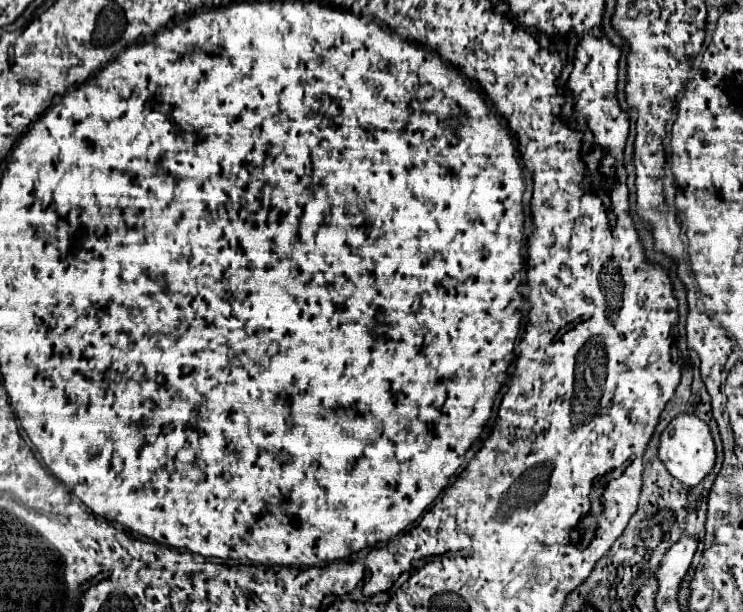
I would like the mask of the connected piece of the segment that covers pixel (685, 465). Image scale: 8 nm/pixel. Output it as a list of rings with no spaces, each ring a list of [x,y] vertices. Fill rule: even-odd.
[[[680,414],[676,416],[668,428],[664,430],[662,438],[660,438],[660,448],[658,448],[658,456],[664,462],[666,470],[678,478],[682,484],[694,488],[698,486],[714,468],[716,462],[716,446],[710,434],[710,428],[704,420],[692,416],[692,414]]]

